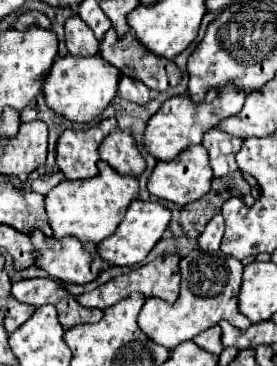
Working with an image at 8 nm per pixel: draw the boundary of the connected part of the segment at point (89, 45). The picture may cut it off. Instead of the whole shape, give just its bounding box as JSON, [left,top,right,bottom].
[64,16,98,56]

